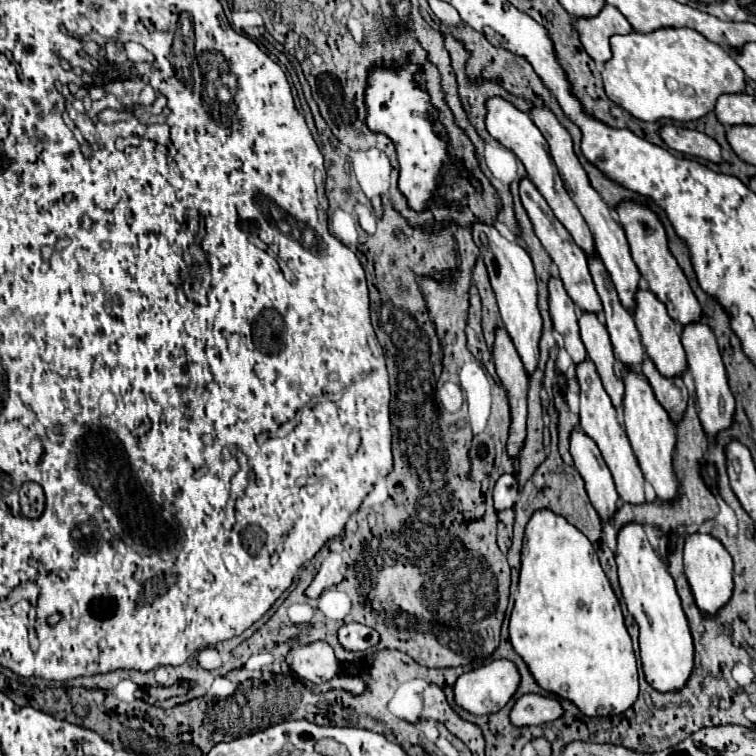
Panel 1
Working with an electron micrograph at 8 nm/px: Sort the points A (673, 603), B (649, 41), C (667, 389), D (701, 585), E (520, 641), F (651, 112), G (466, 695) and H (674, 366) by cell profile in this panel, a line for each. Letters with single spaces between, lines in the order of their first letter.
A
B F
C
D
E
G
H

